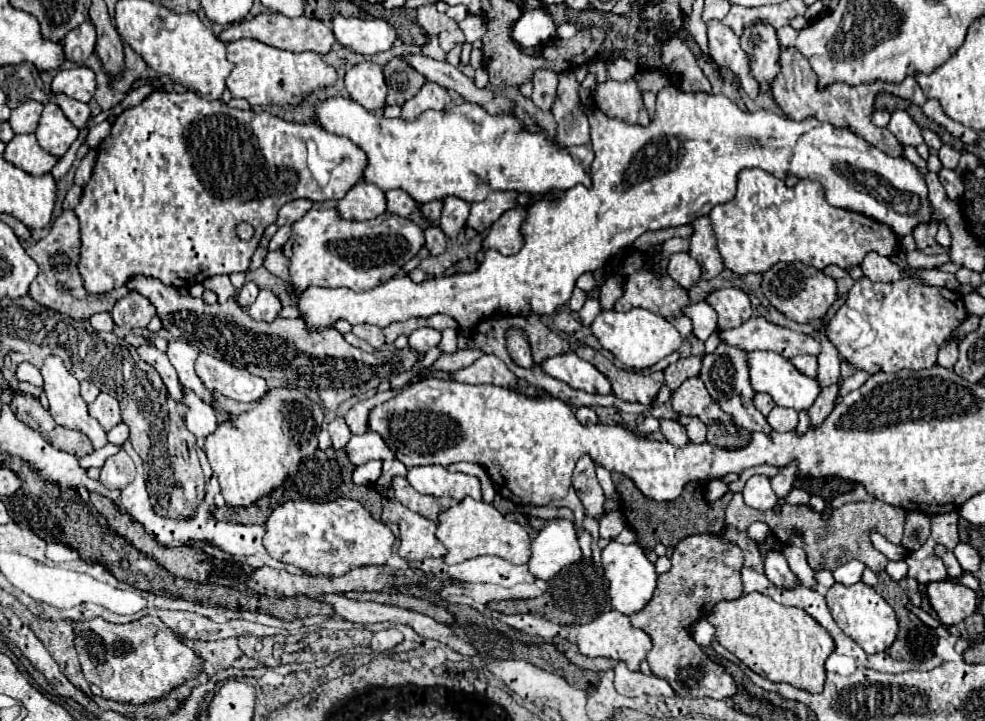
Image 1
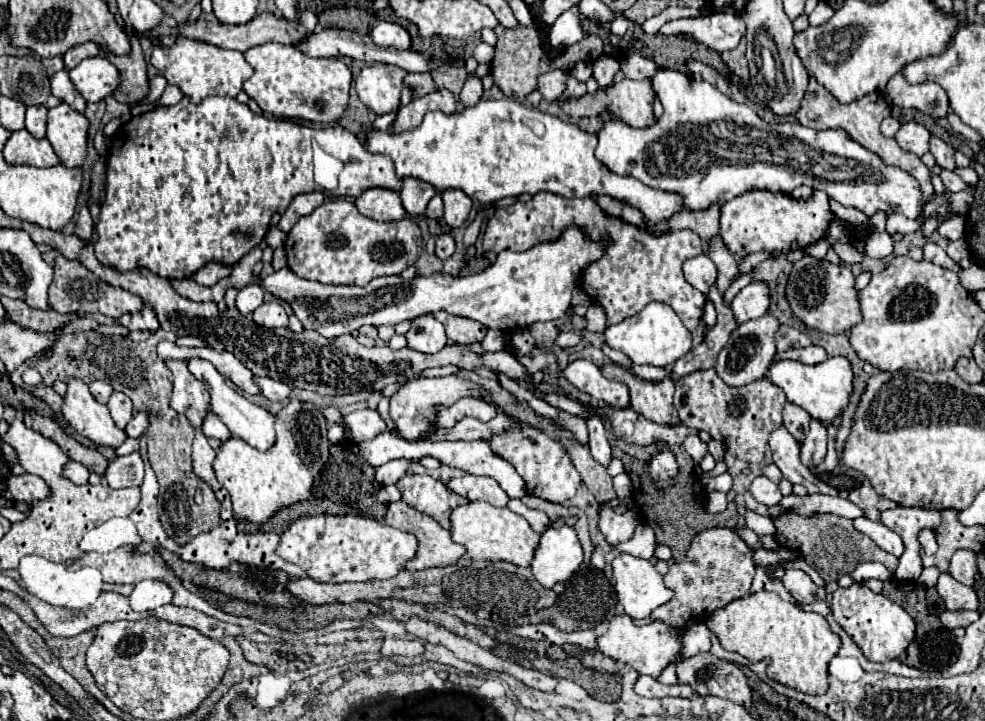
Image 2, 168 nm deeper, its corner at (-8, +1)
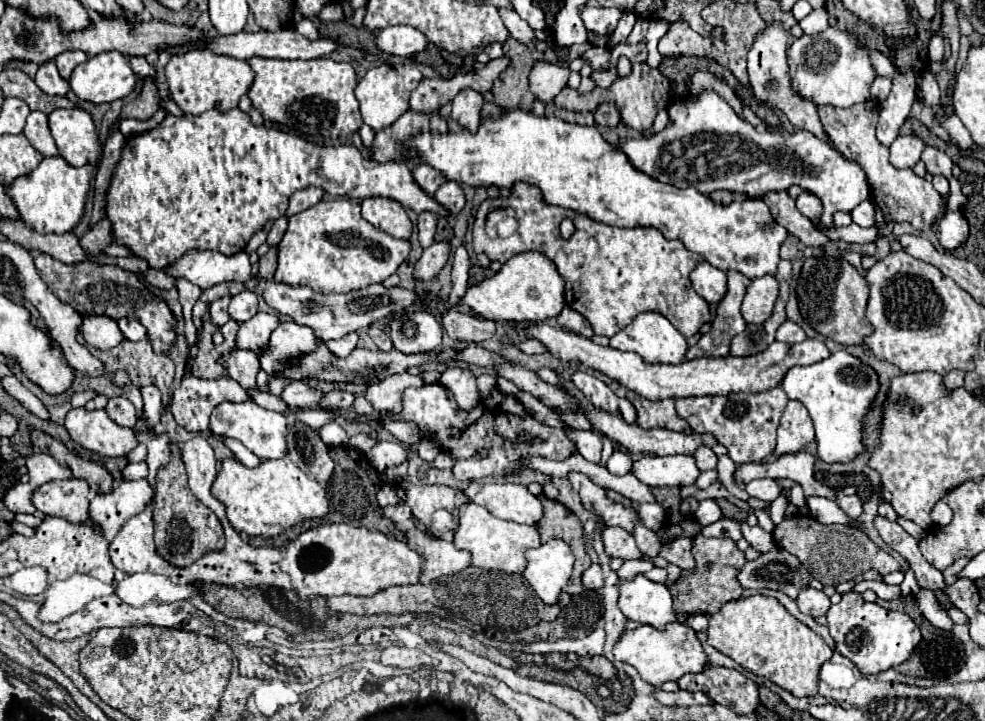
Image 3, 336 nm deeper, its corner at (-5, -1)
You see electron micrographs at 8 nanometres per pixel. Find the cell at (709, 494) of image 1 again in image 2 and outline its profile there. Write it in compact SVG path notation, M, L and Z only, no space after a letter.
M713 490L713 492L707 494L707 510L709 510L711 514L723 512L725 508L727 508L727 496L725 496L725 492Z

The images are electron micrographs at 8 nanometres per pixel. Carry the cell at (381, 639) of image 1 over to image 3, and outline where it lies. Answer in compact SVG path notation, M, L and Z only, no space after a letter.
M388 646L382 650L384 666L394 668L418 668L418 666L432 666L436 660L424 654L420 648L406 648L406 646Z

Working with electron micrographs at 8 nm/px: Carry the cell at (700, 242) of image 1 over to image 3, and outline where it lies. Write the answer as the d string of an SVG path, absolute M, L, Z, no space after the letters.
M726 272L726 274L728 274L728 294L716 308L712 330L704 334L686 352L686 360L694 360L702 356L728 356L732 336L740 334L746 328L740 306L742 306L746 288L750 286L750 280L740 272Z

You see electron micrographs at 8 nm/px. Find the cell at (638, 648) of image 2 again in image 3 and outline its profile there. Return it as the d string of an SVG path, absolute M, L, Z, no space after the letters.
M672 622L664 630L656 630L652 626L638 626L636 630L624 632L624 636L614 646L614 656L616 660L634 666L640 672L642 680L646 680L654 688L660 688L668 680L678 680L688 672L702 672L708 664L706 652L702 650L696 632L680 622Z

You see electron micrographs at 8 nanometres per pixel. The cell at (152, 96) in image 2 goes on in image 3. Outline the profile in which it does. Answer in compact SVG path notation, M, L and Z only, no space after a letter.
M128 56L128 60L138 76L156 76L156 70L146 62L144 56Z

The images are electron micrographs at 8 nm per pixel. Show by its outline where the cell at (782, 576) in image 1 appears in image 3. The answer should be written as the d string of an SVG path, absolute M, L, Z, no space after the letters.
M804 588L796 600L798 608L812 616L812 618L818 618L818 616L824 616L828 612L828 608L832 606L830 604L830 598L822 592L822 590L814 590L814 588Z

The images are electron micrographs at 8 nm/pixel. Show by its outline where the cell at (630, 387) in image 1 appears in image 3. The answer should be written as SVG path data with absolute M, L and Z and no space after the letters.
M628 392L626 398L636 406L638 412L638 426L644 430L650 428L666 428L666 430L678 430L678 432L686 432L690 434L692 428L686 424L686 420L682 420L676 410L674 410L674 400L666 398L666 400L646 400L634 392Z

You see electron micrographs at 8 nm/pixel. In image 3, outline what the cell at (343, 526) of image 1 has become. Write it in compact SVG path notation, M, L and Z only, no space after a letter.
M324 524L302 532L292 540L280 562L280 570L290 576L292 590L300 600L316 596L374 596L390 586L418 584L422 558L408 544L388 538L380 532L356 528L348 524Z

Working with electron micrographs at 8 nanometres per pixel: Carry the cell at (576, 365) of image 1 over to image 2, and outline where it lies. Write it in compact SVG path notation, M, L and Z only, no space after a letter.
M575 360L565 370L563 376L577 386L579 390L591 394L595 400L601 400L611 406L629 406L629 392L627 386L615 380L607 380L601 370L591 360Z

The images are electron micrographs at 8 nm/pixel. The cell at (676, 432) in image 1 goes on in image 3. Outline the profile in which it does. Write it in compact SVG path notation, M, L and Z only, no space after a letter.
M708 446L698 448L698 452L694 452L694 458L696 458L696 466L700 470L714 470L716 462L718 462L718 456Z

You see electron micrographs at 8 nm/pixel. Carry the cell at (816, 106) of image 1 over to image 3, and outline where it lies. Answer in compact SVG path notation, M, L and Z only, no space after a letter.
M869 100L864 104L854 104L850 108L834 108L820 106L818 108L822 124L828 136L834 140L836 148L842 156L862 166L866 172L866 180L872 186L874 202L886 212L890 222L910 222L916 230L928 232L934 222L940 220L944 212L944 198L934 190L932 182L918 178L912 170L898 170L888 162L888 148L876 140L876 125L879 117L879 105Z

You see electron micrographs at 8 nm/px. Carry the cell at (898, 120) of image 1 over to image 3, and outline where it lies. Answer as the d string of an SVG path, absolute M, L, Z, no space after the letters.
M898 136L890 146L890 164L894 168L914 168L924 150L924 142L918 136Z

